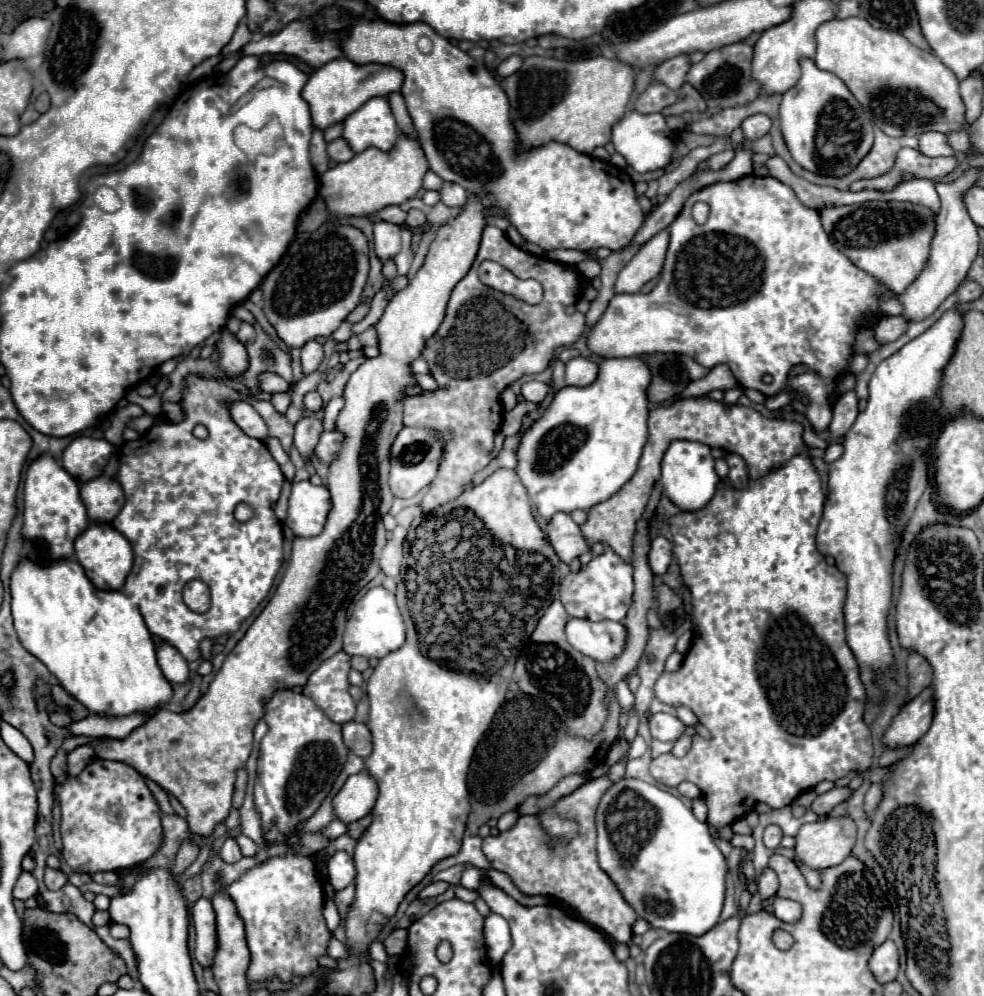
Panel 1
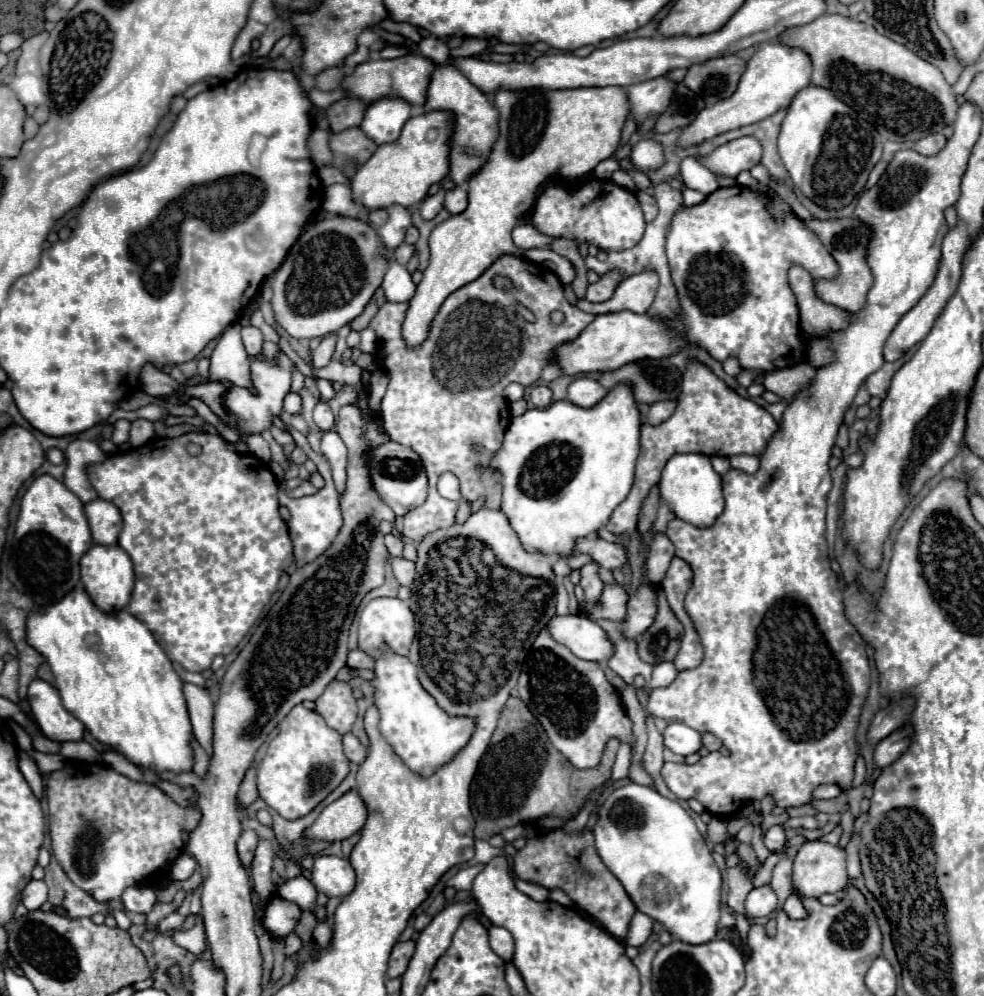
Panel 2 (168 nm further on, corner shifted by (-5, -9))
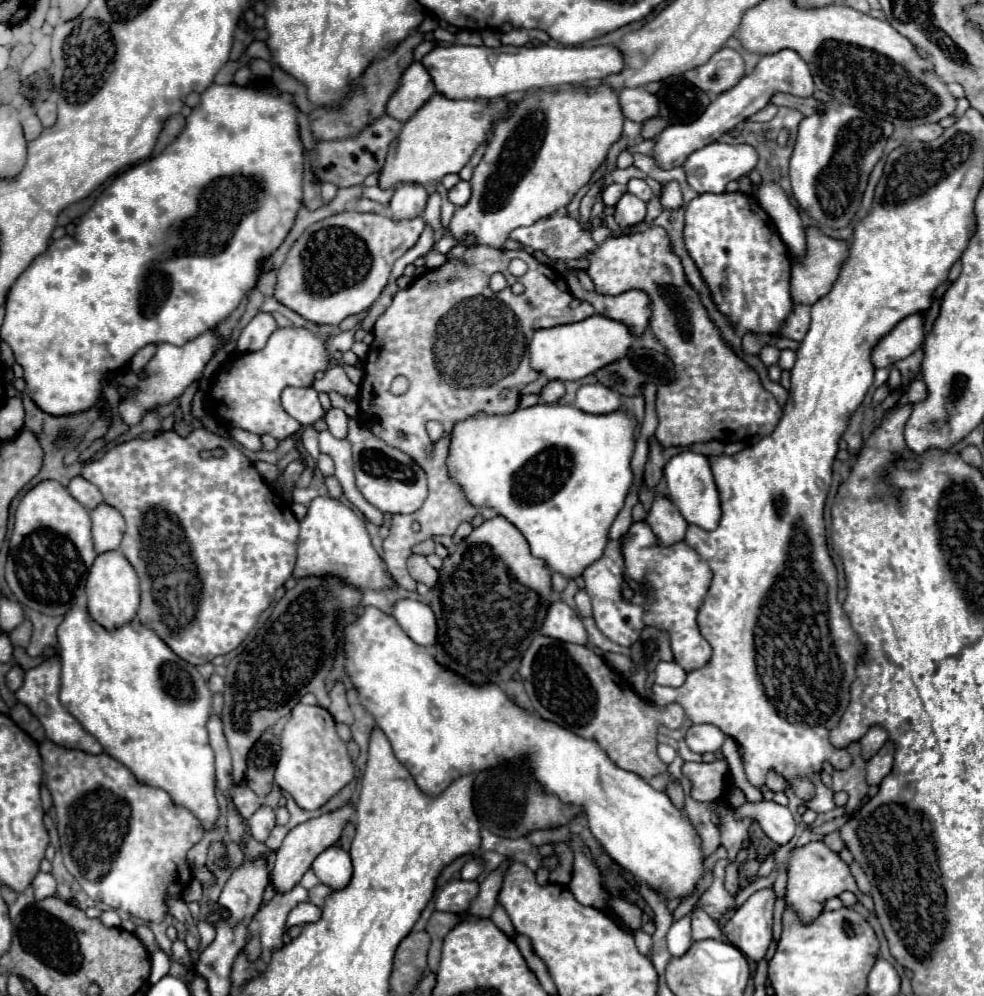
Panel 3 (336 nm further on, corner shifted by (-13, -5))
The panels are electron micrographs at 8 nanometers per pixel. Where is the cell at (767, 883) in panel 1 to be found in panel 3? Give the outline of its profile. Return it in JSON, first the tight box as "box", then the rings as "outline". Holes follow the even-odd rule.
{"box":[725,888,773,962],"outline":[[[763,888],[755,892],[741,908],[737,908],[733,918],[725,924],[725,934],[729,942],[755,962],[765,956],[771,942],[773,906],[773,888]]]}

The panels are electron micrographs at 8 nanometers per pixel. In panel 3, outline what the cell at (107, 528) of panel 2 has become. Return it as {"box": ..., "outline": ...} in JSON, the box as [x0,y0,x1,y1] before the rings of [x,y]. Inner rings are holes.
{"box":[91,504,125,554],"outline":[[[99,504],[95,510],[91,510],[91,520],[93,520],[95,552],[101,554],[107,550],[117,550],[125,530],[125,522],[119,510],[107,504]]]}

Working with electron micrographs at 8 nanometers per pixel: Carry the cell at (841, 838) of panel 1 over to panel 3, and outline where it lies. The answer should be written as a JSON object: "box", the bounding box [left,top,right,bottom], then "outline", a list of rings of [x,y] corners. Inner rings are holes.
{"box":[787,842,859,922],"outline":[[[809,842],[797,850],[791,852],[789,856],[789,868],[787,868],[787,906],[793,906],[803,922],[811,922],[821,914],[819,904],[827,902],[829,898],[839,896],[841,892],[859,892],[853,874],[849,872],[849,866],[839,858],[837,852],[827,848],[825,842]]]}

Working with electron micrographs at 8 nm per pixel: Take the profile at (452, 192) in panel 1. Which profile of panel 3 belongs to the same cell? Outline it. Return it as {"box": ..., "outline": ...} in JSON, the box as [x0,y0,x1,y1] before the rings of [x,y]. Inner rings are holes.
{"box":[449,182,471,206],"outline":[[[459,182],[455,188],[449,190],[449,200],[455,204],[455,206],[465,206],[471,198],[471,186],[469,182]]]}

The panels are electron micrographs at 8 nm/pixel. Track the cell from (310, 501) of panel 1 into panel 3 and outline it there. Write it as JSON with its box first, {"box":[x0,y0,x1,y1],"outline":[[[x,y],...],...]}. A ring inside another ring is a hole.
{"box":[295,498,391,590],"outline":[[[315,498],[309,504],[305,518],[301,520],[299,544],[297,544],[297,564],[295,578],[303,576],[323,576],[335,574],[345,578],[351,586],[369,590],[369,588],[387,588],[391,580],[385,574],[385,562],[377,556],[371,546],[369,534],[363,520],[341,500],[335,498]]]}

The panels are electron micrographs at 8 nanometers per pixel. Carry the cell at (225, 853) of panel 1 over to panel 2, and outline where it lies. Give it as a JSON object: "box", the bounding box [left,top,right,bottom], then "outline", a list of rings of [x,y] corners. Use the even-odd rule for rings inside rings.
{"box":[237,830,259,868],"outline":[[[255,830],[241,832],[241,838],[237,840],[237,852],[239,852],[239,858],[245,868],[249,868],[249,864],[253,860],[253,852],[257,848],[257,842],[259,842],[259,838],[257,838]]]}

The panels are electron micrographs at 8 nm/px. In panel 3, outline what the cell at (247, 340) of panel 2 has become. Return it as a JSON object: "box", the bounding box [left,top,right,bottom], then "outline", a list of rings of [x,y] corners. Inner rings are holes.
{"box":[237,312,277,354],"outline":[[[259,312],[241,332],[237,348],[241,354],[261,350],[267,344],[267,338],[277,330],[275,318],[267,312]]]}

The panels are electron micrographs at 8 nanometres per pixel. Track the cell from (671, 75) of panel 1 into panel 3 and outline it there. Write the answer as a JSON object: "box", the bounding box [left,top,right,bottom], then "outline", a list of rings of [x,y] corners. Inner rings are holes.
{"box":[619,86,659,122],"outline":[[[645,86],[619,90],[619,100],[625,118],[633,122],[645,122],[649,118],[655,118],[655,114],[659,114],[659,98],[657,94],[651,94]]]}

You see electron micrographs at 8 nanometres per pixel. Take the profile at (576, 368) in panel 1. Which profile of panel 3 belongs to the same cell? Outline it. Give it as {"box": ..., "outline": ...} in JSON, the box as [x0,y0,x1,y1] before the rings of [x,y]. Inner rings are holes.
{"box":[575,384,621,414],"outline":[[[585,384],[577,390],[575,406],[589,414],[607,414],[621,408],[621,396],[613,390],[607,390],[607,386]]]}

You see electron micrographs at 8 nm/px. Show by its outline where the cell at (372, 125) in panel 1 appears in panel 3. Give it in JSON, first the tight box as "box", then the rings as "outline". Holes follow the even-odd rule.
{"box":[385,62,435,124],"outline":[[[415,62],[403,72],[397,90],[385,106],[385,114],[405,124],[433,94],[435,86],[431,82],[431,76],[421,66],[421,62]]]}

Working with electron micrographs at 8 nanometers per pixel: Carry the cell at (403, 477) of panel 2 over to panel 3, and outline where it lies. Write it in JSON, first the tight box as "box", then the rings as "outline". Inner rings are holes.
{"box":[347,420,429,514],"outline":[[[348,420],[347,440],[353,446],[357,488],[367,502],[385,514],[411,514],[425,502],[429,492],[427,476],[413,458],[407,458],[401,450],[395,450],[381,438],[375,438],[375,434],[371,434],[371,430],[361,426],[357,420]]]}

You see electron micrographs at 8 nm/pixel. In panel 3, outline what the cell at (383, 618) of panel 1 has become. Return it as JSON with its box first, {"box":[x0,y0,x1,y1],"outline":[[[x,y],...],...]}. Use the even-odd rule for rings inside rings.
{"box":[391,600,437,646],"outline":[[[397,600],[391,616],[399,622],[403,632],[419,646],[433,646],[437,634],[437,622],[431,608],[419,600]]]}

